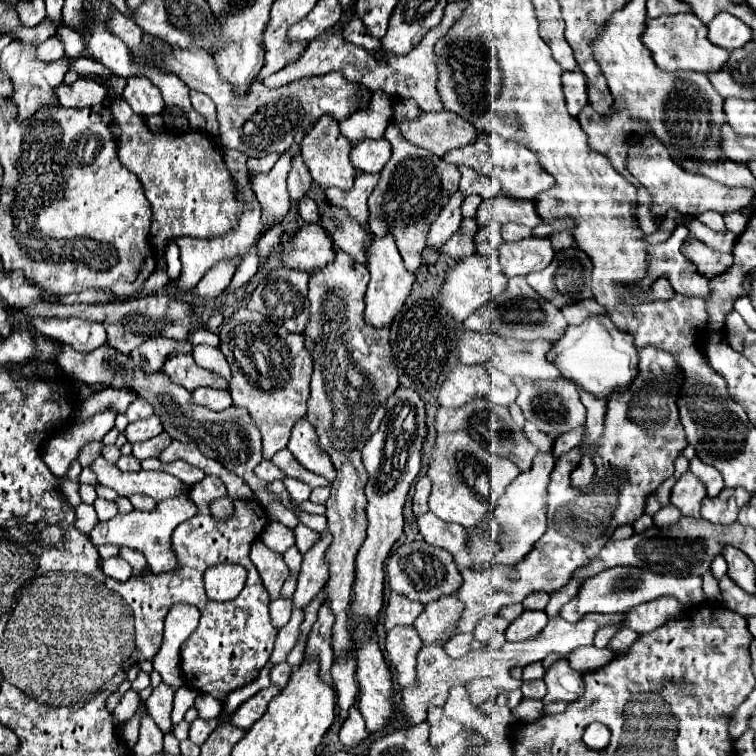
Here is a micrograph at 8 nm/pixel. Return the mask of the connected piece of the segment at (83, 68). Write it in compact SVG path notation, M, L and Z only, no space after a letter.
M78 57L76 61L72 61L72 67L74 71L82 73L82 75L88 75L88 73L100 73L100 75L110 75L110 71L104 71L104 67L100 67L100 63L92 63L92 59L86 59L86 57Z

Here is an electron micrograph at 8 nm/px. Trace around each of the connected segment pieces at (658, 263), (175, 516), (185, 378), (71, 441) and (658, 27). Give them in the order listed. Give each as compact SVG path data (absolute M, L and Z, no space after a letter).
M676 227L668 241L650 245L646 249L648 255L648 271L654 277L664 277L670 281L676 293L686 297L706 297L709 295L709 280L700 274L696 267L680 253L680 245L688 237L686 227Z
M186 495L174 497L174 499L166 499L160 501L156 505L154 511L150 513L142 513L142 511L132 511L132 513L118 513L114 519L110 521L100 521L92 533L90 539L94 545L118 545L118 547L130 547L136 551L142 551L148 559L148 567L154 575L158 573L172 573L178 569L178 559L176 553L172 549L170 543L171 535L176 528L176 525L190 519L192 515L197 513L197 507L190 501Z
M177 354L172 356L161 369L172 383L182 385L188 391L194 391L198 387L214 387L214 389L228 389L228 383L224 377L216 375L214 371L202 369L194 363L191 354Z
M104 409L86 421L74 423L60 433L56 433L44 447L44 463L56 477L66 477L72 461L78 459L82 447L92 441L102 441L102 437L114 427L116 409Z
M680 13L680 15L648 19L644 43L652 51L652 57L662 71L670 71L670 73L672 71L698 71L698 73L720 71L726 65L730 51L712 45L706 35L708 29L696 15Z

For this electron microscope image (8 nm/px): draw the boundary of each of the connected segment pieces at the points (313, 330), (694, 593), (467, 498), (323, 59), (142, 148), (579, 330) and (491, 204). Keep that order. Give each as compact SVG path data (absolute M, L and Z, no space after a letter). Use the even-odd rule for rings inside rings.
M336 251L336 257L326 267L312 271L308 281L310 321L304 335L312 339L314 373L312 393L308 399L306 419L314 425L320 447L330 455L336 479L330 499L326 501L328 529L334 535L326 553L330 579L326 583L326 599L336 615L334 623L334 655L348 651L348 605L354 585L356 553L366 539L366 471L362 463L362 447L380 427L384 417L384 401L398 389L398 371L390 353L390 331L368 327L364 323L364 293L368 285L368 269L360 267L348 253Z
M618 565L618 567L610 567L594 577L588 577L582 585L580 591L576 593L576 597L566 603L560 611L560 616L570 623L578 622L583 615L590 611L630 611L636 605L654 601L658 597L664 595L672 595L676 599L680 599L684 605L692 605L696 607L698 603L704 601L704 593L702 593L702 577L674 577L674 575L658 575L650 569L642 569L642 567L628 567L628 565Z
M456 431L438 435L428 469L428 477L432 479L430 511L446 523L458 523L466 529L474 529L488 521L498 497L518 475L520 469L512 461L492 457L484 447L472 441L468 433ZM482 483L486 483L486 487L482 487Z
M456 1L456 3L448 3L444 9L444 17L440 21L440 25L436 25L432 31L426 33L426 37L406 55L392 55L382 51L382 61L378 61L374 57L374 53L356 47L352 43L346 43L342 39L342 33L332 33L332 35L320 35L318 39L314 39L308 47L308 51L304 51L304 55L280 69L276 75L270 75L264 79L266 87L282 87L288 85L292 81L298 81L302 77L314 77L314 75L326 75L330 71L342 71L344 77L348 81L354 83L362 83L366 89L370 91L386 91L394 97L402 97L402 99L412 99L420 111L442 111L442 103L440 103L440 95L436 91L436 57L434 57L434 43L448 33L448 29L456 23L456 19L462 15L466 7L466 1Z
M116 99L110 105L110 111L120 127L118 157L132 173L136 173L152 205L154 219L150 241L158 253L164 251L164 243L170 239L184 235L208 239L224 235L236 225L236 219L242 213L242 203L220 149L204 133L164 131L156 135L124 99Z
M592 315L578 327L568 327L564 337L548 353L548 361L580 389L608 397L614 391L624 391L630 387L638 371L638 351L630 333L616 329L616 325L606 315Z
M500 195L496 199L484 201L482 207L486 207L486 213L482 217L484 223L488 223L490 219L496 219L500 223L506 223L506 221L526 223L528 227L536 227L536 225L544 223L542 217L536 213L534 201L516 201L506 195Z

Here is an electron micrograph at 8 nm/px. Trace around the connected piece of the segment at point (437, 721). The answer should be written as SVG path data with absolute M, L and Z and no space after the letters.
M430 707L426 721L430 725L430 745L432 747L444 745L448 739L456 737L458 731L462 729L460 723L456 723L456 721L452 721L452 719L442 715L440 707Z

